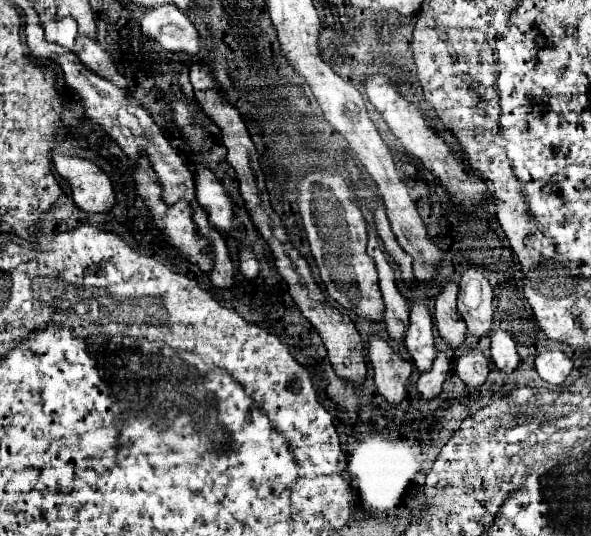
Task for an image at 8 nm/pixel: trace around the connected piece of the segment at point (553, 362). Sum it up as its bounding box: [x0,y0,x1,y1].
[534,351,574,385]

